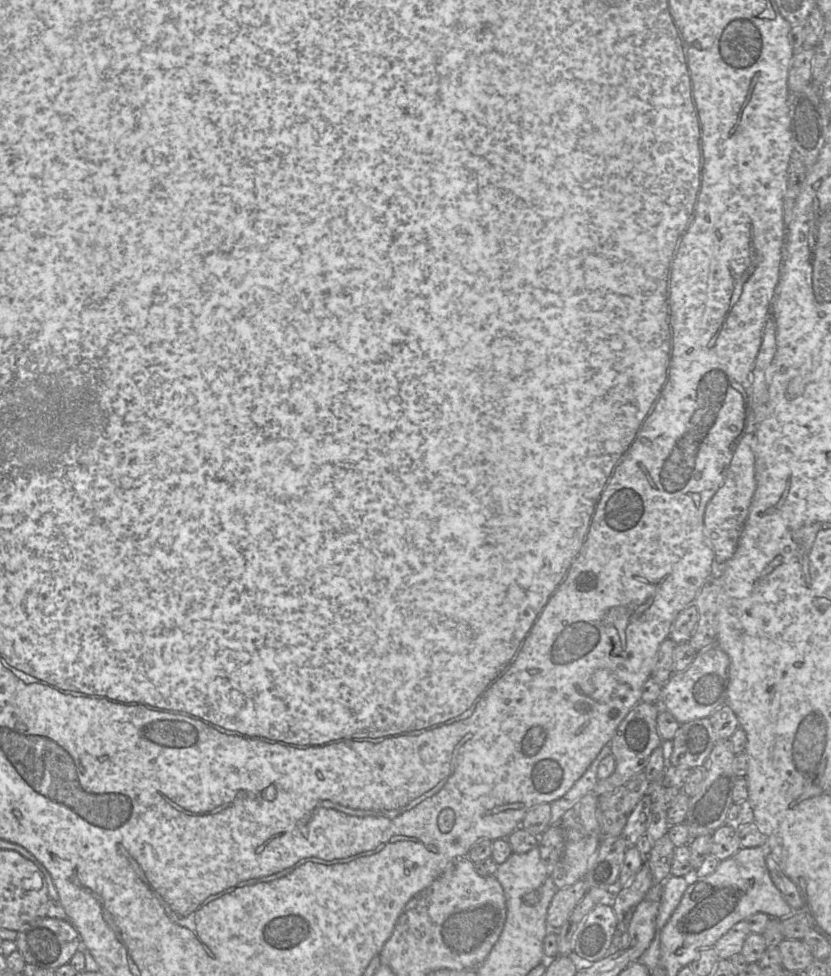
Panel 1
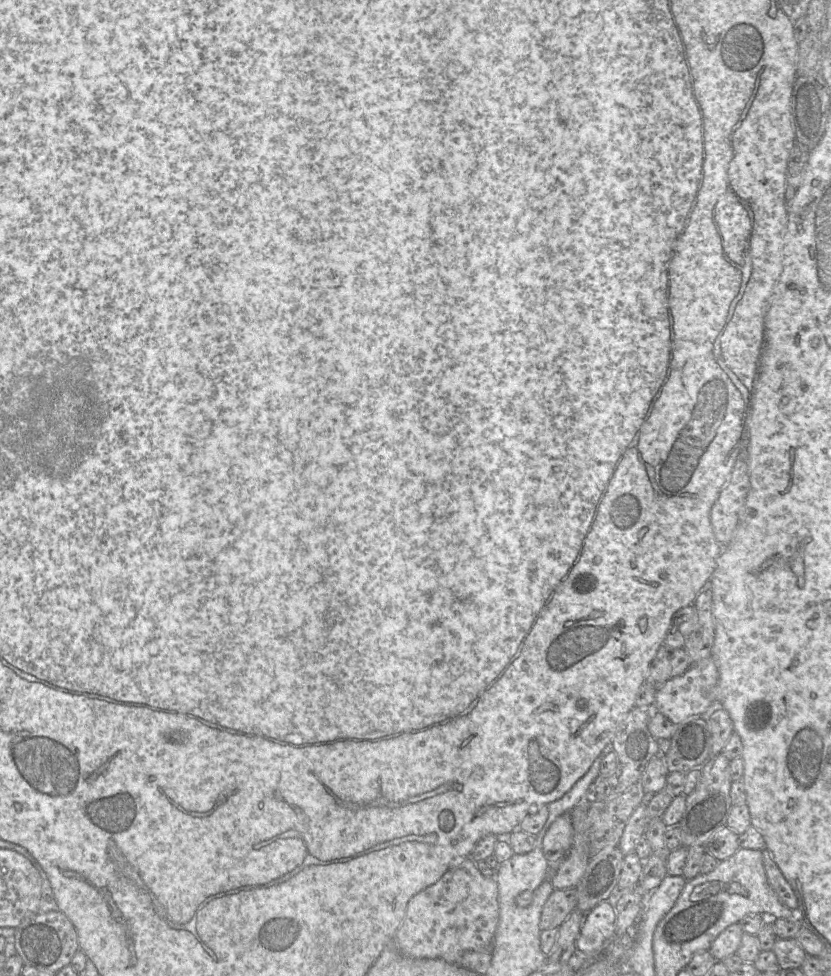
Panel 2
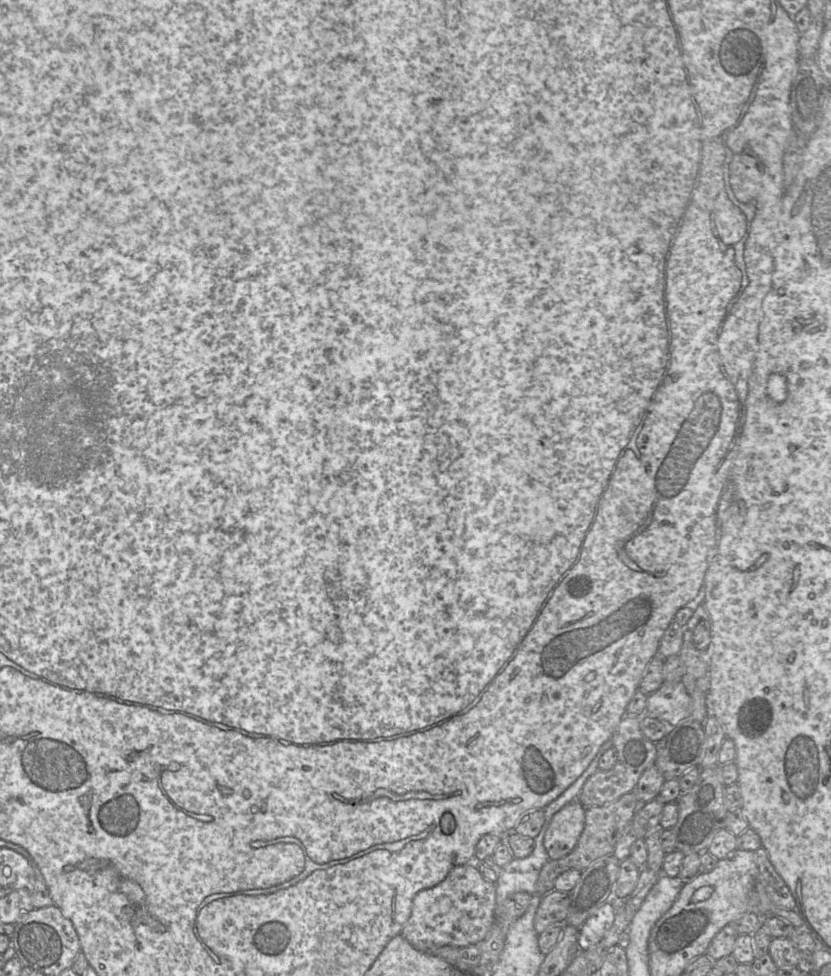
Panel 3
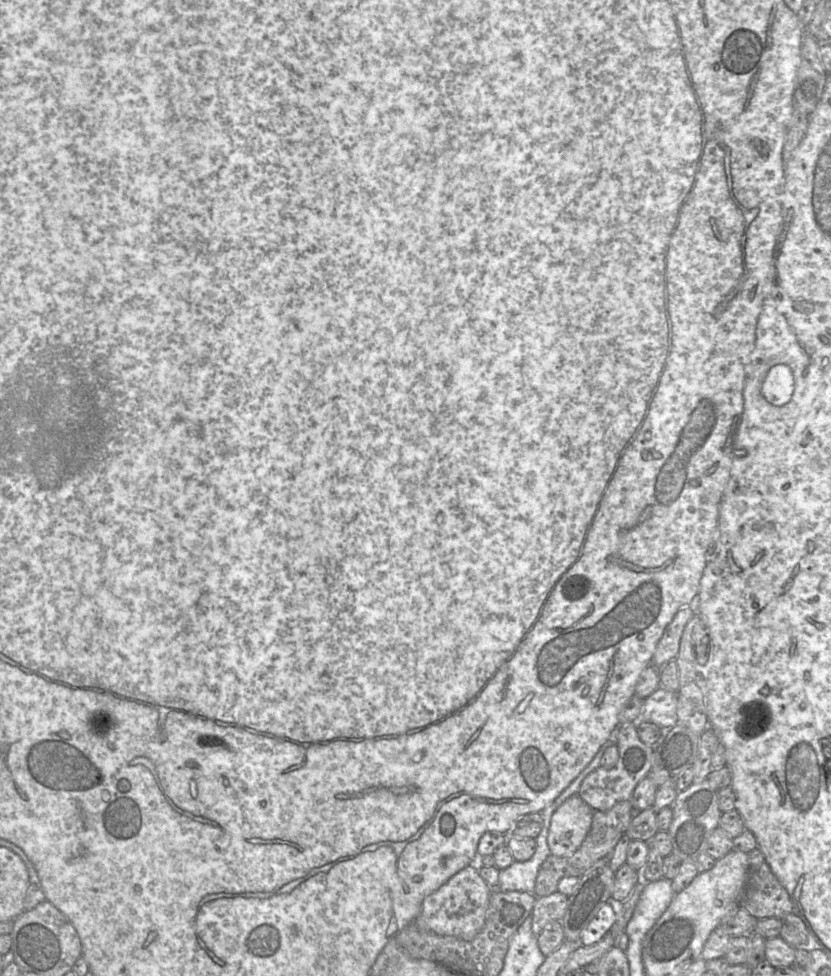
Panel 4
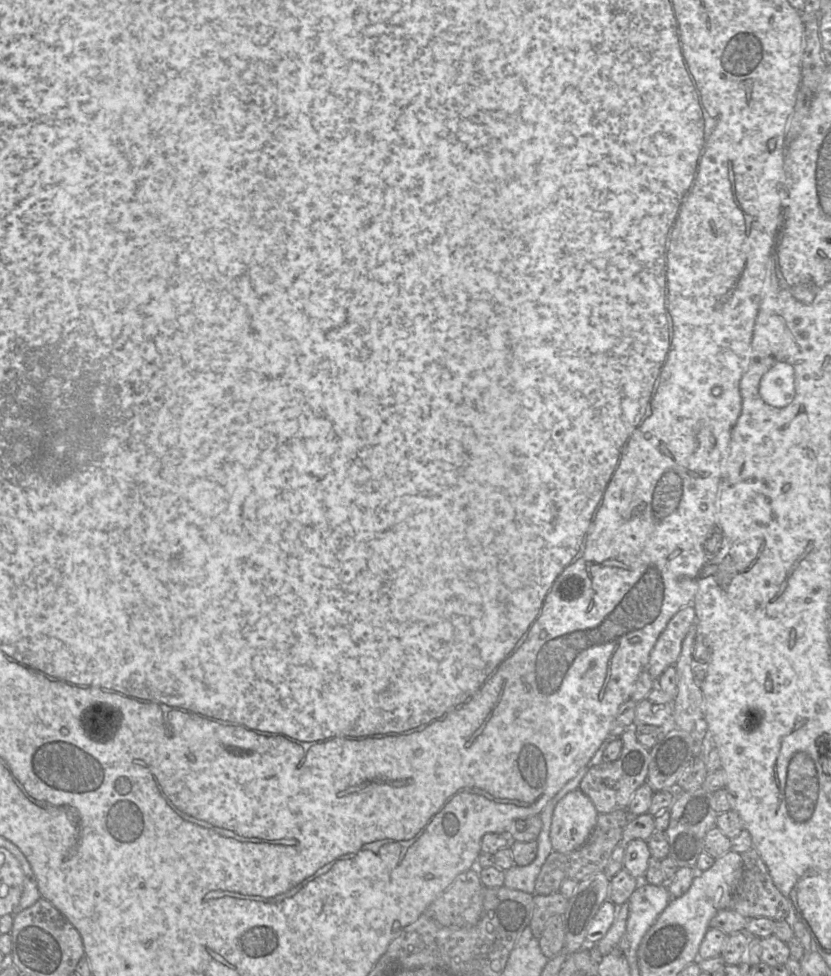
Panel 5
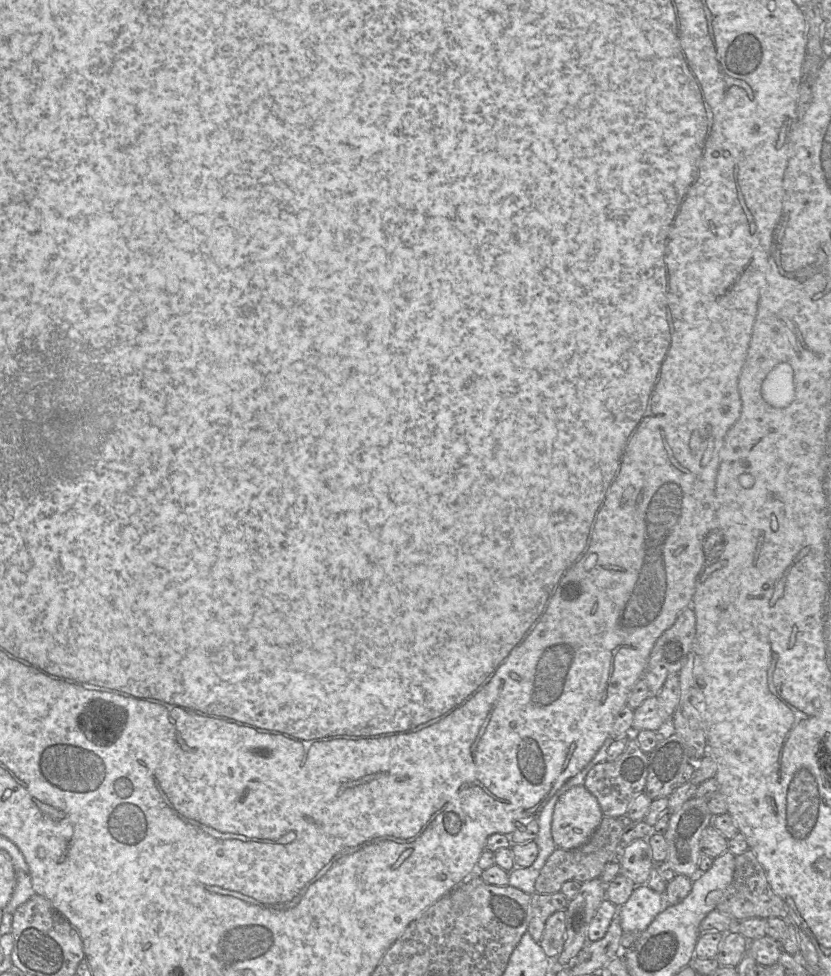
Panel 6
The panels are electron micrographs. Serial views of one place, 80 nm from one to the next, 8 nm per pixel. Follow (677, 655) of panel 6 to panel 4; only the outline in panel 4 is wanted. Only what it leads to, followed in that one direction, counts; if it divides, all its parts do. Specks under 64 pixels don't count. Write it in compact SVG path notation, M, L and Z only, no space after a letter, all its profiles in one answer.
M686 606L677 611L666 626L656 646L652 664L661 669L666 663L675 660L680 647L683 630L688 621L696 613L696 608Z

